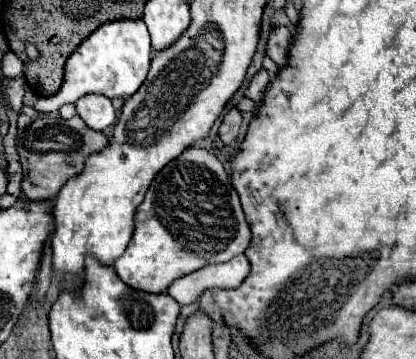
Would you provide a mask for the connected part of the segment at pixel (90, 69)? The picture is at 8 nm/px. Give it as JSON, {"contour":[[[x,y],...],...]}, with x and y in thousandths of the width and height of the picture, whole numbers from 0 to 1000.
{"contour":[[[298,53],[284,64],[255,64],[236,75],[236,86],[216,97],[216,109],[207,109],[207,120],[197,120],[197,131],[188,131],[188,142],[178,142],[178,153],[168,153],[168,164],[159,170],[154,231],[139,265],[125,265],[120,276],[91,276],[82,304],[91,304],[96,315],[139,309],[149,292],[183,287],[192,270],[212,259],[236,259],[260,276],[279,270],[308,276],[351,226],[361,192],[361,159],[365,159],[361,97],[341,53],[332,58]]]}

